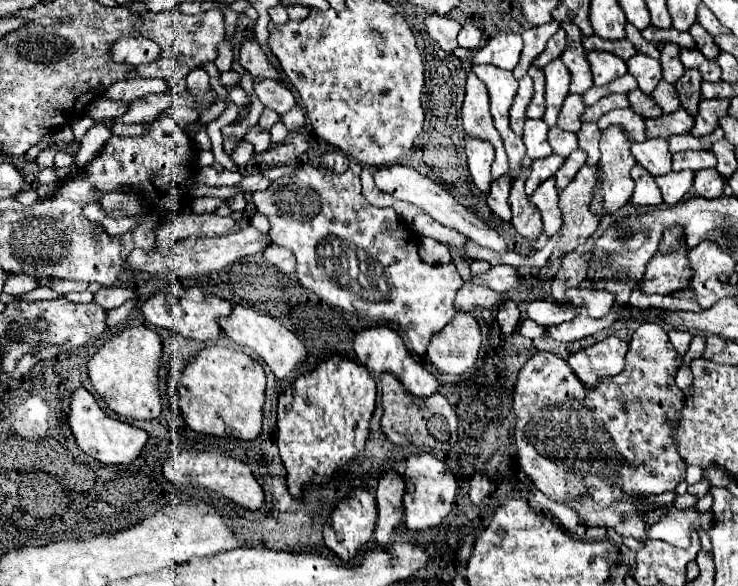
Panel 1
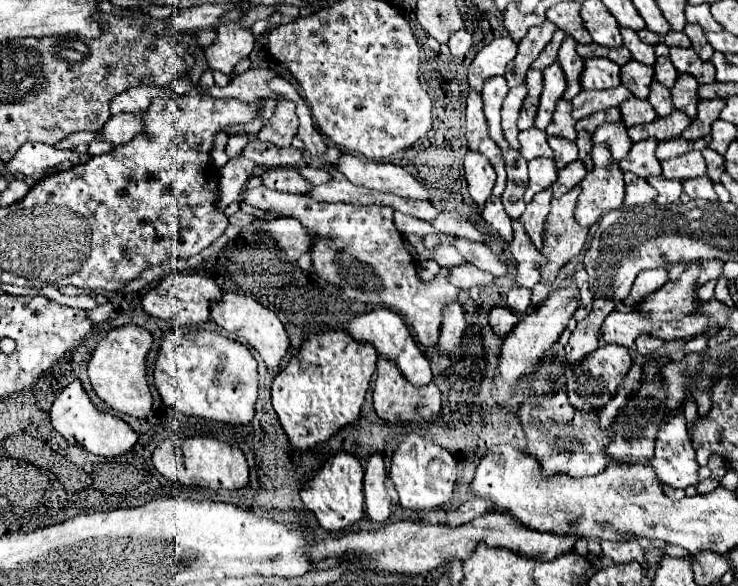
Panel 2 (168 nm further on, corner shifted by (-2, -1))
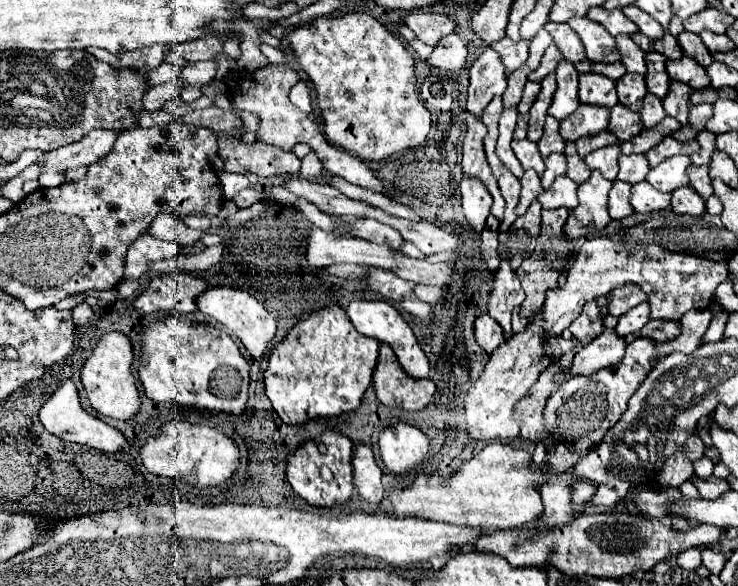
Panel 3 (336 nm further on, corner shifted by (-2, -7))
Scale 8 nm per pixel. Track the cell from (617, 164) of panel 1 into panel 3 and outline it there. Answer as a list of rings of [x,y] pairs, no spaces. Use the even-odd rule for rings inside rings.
[[[593,171],[589,181],[579,185],[577,197],[579,205],[569,213],[567,223],[563,227],[565,235],[569,239],[579,239],[589,235],[593,229],[605,229],[609,225],[609,215],[607,215],[607,193],[613,183],[603,179],[599,171]]]

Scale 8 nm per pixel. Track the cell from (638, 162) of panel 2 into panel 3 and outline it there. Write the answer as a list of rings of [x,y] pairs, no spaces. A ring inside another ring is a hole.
[[[619,155],[619,175],[617,179],[625,183],[639,183],[647,177],[649,163],[645,155]]]

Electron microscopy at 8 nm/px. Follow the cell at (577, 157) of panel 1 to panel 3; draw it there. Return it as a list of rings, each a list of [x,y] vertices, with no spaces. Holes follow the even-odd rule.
[[[557,177],[553,185],[543,191],[537,199],[543,209],[575,209],[577,207],[577,185],[569,177]]]

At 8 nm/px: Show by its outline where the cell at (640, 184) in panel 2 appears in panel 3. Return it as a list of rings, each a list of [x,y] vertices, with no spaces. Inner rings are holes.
[[[613,181],[613,187],[609,191],[609,215],[613,221],[621,221],[633,213],[633,207],[629,205],[629,195],[631,195],[629,183]]]

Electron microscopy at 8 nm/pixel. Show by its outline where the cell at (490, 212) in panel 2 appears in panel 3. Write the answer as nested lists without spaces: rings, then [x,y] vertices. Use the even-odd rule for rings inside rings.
[[[491,215],[487,219],[483,233],[481,233],[481,247],[479,247],[481,259],[485,261],[485,269],[491,273],[495,273],[499,269],[499,263],[501,263],[501,259],[497,257],[497,245],[499,245],[497,235],[499,235],[499,221]]]

